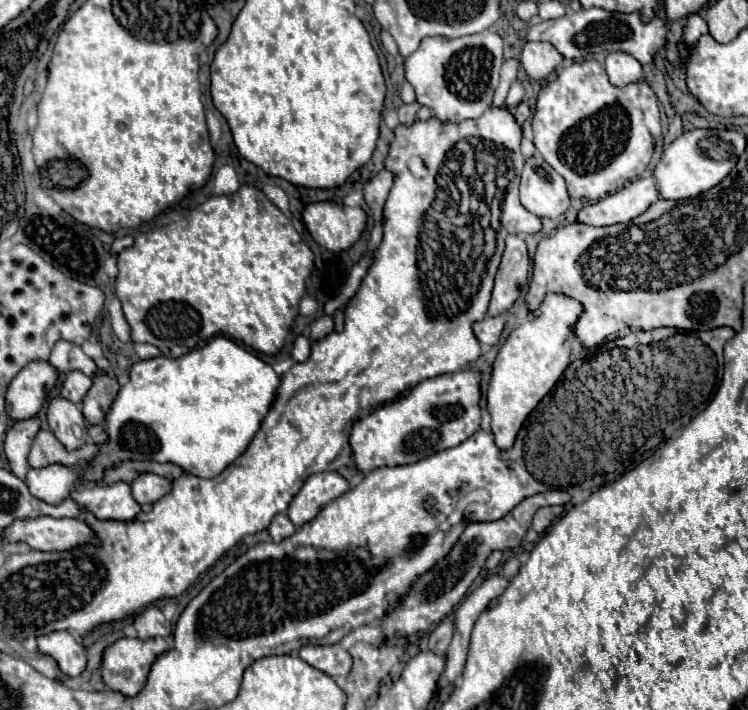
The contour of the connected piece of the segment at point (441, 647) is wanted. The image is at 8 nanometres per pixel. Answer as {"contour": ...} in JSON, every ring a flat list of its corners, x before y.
{"contour":[[449,617,449,619,443,619,435,631,429,635,429,649,437,655,445,655,447,651,447,645,451,643,451,637,455,633,455,621]]}

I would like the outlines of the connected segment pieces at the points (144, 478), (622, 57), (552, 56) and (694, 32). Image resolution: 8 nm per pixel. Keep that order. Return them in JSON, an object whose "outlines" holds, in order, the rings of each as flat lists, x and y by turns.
{"outlines":[[[139,473,139,477,131,483,133,499,139,505,155,503,159,497,169,493,169,489,171,489,171,481,155,475,155,473]],[[609,53,605,59,605,71,609,75,611,85,625,87,629,83,643,81,641,63,629,53]],[[525,43,521,65,531,81,543,81,549,73,555,71,557,65,561,65,563,57,557,53,557,49,551,43]],[[689,15,685,31,683,31,683,39,687,45,693,45,703,33,707,33,707,23,699,17,699,15]]]}

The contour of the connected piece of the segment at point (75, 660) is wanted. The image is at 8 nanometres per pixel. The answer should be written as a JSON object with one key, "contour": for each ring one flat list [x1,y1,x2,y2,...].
{"contour":[[53,631,37,637,37,647,41,653,51,655,65,675,79,675,85,669,87,655,83,645,69,631]]}

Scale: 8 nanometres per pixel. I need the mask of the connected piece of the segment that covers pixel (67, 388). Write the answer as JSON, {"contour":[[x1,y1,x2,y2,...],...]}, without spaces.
{"contour":[[75,371,75,373,69,373,69,375,67,375,67,379,65,379,65,383,63,383,61,395,63,395,65,399,69,399,71,403,81,405,81,403,83,403,83,397,87,395,87,389,91,389,91,385,93,385,93,379,91,379,91,377]]}

